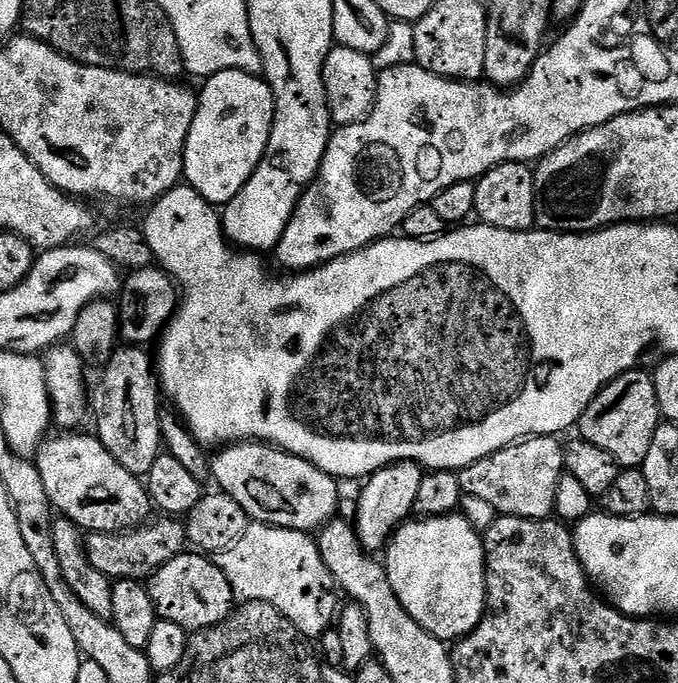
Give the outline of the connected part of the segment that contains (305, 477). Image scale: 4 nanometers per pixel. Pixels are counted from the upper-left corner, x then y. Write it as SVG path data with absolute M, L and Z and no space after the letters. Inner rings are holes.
M237 442L217 452L212 460L212 480L220 483L219 491L234 498L255 523L316 534L337 519L341 485L318 466L263 442Z

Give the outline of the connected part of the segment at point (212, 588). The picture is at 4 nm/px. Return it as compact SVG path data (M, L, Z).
M185 550L166 562L166 566L148 577L146 587L156 607L157 617L174 622L189 633L200 632L222 622L234 610L232 587L230 582L226 582L226 574L222 574L215 559L196 550Z

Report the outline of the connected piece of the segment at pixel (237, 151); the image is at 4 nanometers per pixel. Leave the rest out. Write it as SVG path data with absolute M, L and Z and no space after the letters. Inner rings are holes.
M222 70L203 81L194 122L186 138L184 175L187 187L213 206L228 204L250 182L270 142L276 113L272 87L260 76L242 70Z

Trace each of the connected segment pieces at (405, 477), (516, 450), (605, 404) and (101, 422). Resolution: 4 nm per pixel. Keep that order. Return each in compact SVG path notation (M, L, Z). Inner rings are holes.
M403 460L385 468L379 468L363 481L364 489L361 490L360 501L356 504L354 527L356 537L359 538L365 552L376 554L387 549L388 541L392 539L397 528L413 515L424 474L425 469L421 468L416 461Z
M529 436L526 440L513 442L510 447L498 450L470 466L461 467L458 475L465 496L483 498L494 506L497 514L502 516L521 516L531 520L546 520L555 513L558 482L564 471L564 444L556 436Z
M644 370L624 372L618 378L611 380L600 393L590 402L588 409L580 415L578 425L579 435L586 442L594 442L594 446L606 450L610 458L620 463L621 469L640 468L643 465L646 454L650 454L650 442L654 442L654 434L662 423L660 407L658 406L658 394L654 390L654 382L651 375Z
M120 346L115 354L110 358L108 364L103 365L104 377L100 380L100 385L94 388L90 396L90 408L94 413L94 424L96 420L95 435L106 446L110 454L130 474L144 478L147 477L150 466L162 455L162 437L160 435L160 400L162 401L162 389L158 383L158 372L154 367L154 360L147 356L145 349L140 346Z

